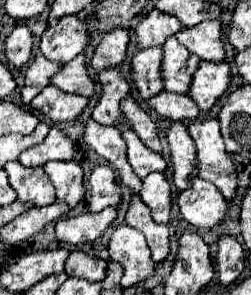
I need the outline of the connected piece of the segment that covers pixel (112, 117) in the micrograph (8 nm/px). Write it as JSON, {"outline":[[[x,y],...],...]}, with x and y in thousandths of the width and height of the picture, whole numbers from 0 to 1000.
{"outline":[[[434,231],[394,244],[394,278],[402,278],[402,339],[371,373],[371,400],[394,420],[418,427],[466,427],[466,420],[506,420],[506,400],[482,380],[482,339],[514,325],[514,278],[490,264],[474,231]]]}

